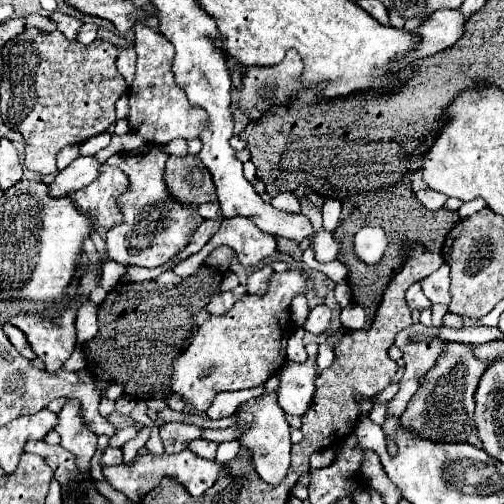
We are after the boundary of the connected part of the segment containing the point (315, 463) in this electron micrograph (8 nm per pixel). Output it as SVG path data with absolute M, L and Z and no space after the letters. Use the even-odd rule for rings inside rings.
M327 448L315 452L310 457L310 467L318 467L320 469L329 466L333 461L333 451L333 448Z

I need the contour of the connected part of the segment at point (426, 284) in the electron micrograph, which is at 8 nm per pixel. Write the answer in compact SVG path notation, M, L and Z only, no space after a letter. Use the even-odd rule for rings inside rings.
M443 264L439 270L429 274L427 278L423 278L421 280L421 288L423 288L425 296L433 304L449 304L451 302L451 294L449 294L449 266Z

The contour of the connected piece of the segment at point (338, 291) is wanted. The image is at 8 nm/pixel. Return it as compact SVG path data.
M341 282L341 284L335 286L334 295L342 309L351 303L351 292L345 282Z

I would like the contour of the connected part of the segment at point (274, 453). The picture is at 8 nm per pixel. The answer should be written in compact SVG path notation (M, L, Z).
M277 392L261 394L259 398L251 398L239 404L235 416L237 416L237 424L241 426L239 442L243 444L243 448L249 450L249 456L253 458L255 470L261 476L261 480L273 486L281 484L291 464L291 440L289 440L289 424L279 406Z

